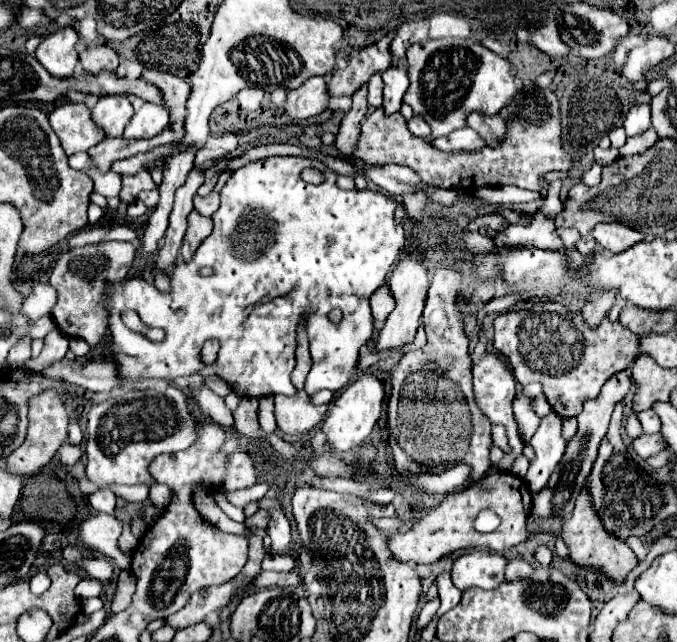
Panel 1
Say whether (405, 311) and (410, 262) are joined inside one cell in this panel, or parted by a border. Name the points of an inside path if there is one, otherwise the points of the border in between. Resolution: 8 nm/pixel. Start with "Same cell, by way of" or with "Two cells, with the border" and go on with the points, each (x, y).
Same cell, by way of (412, 287)

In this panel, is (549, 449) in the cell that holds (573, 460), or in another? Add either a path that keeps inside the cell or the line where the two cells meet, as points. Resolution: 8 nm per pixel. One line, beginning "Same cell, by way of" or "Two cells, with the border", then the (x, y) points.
Two cells, with the border (532, 496), (541, 492), (548, 485), (549, 477), (552, 476), (556, 471), (557, 465), (560, 465), (560, 462), (563, 460), (567, 443)

